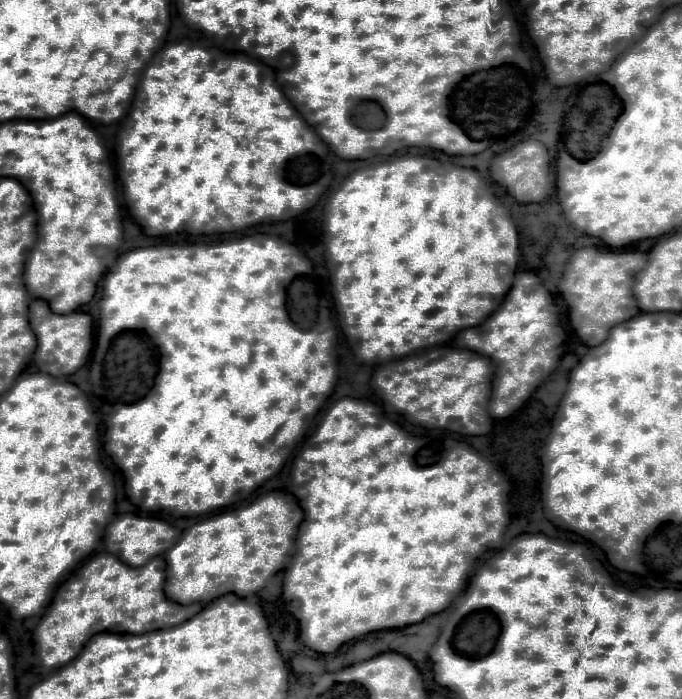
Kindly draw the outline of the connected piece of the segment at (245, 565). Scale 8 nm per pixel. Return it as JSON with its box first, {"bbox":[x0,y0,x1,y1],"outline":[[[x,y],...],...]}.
{"bbox":[165,491,303,604],"outline":[[[272,491],[233,512],[211,516],[203,522],[193,524],[177,540],[177,544],[165,552],[165,562],[167,562],[165,594],[167,594],[167,598],[171,598],[171,602],[179,602],[179,604],[193,604],[193,602],[211,602],[211,600],[215,600],[223,594],[231,594],[231,592],[241,598],[255,594],[277,572],[277,568],[281,568],[281,564],[287,560],[287,556],[293,548],[297,526],[301,520],[303,520],[303,510],[295,504],[295,498],[291,494]]]}

